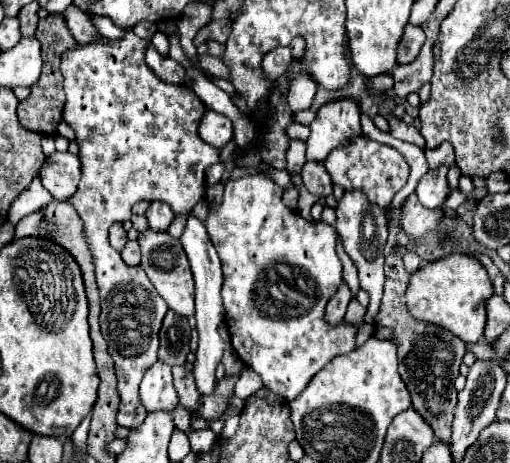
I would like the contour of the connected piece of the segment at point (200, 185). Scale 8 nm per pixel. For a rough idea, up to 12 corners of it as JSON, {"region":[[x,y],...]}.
{"region":[[148,41],[64,53],[62,119],[114,359],[118,425],[146,409],[168,305],[108,229],[138,201],[204,199],[204,103]]}

